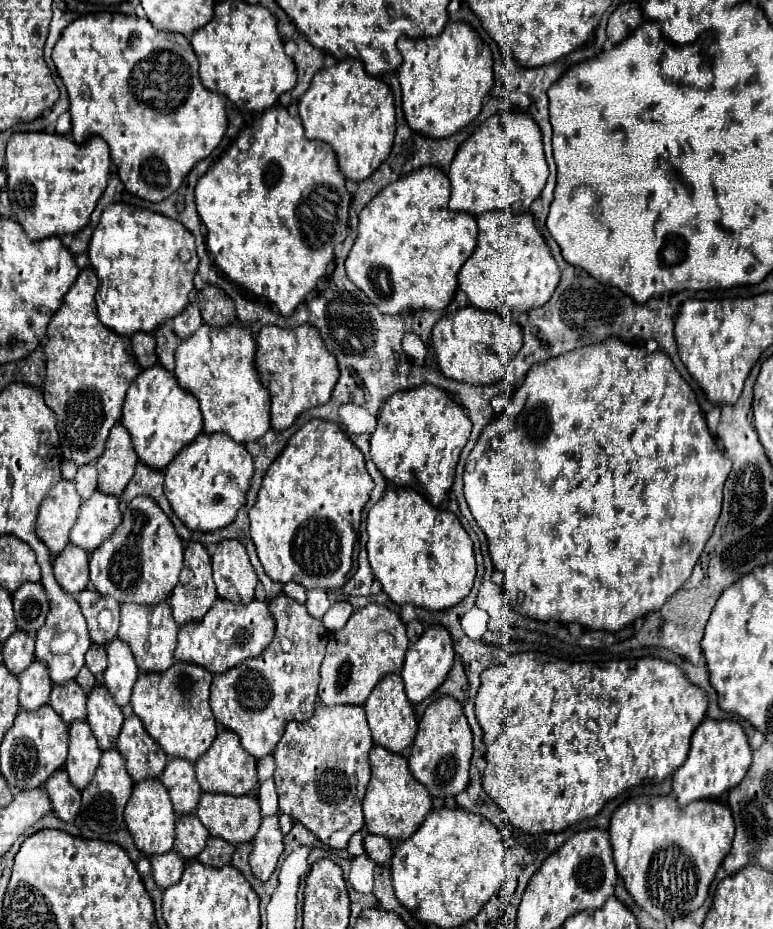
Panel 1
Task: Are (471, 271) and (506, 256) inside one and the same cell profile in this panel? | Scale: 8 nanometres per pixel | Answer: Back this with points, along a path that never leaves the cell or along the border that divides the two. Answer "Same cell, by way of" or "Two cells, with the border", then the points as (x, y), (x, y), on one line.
Same cell, by way of (484, 282)

